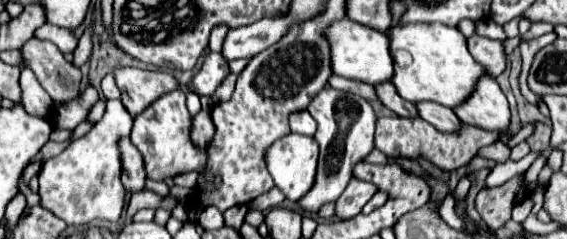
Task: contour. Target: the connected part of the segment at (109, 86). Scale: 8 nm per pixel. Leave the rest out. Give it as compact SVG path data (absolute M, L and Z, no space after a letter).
M106 75L106 77L102 79L102 93L104 93L106 99L118 99L118 97L120 97L120 91L118 91L112 75Z

